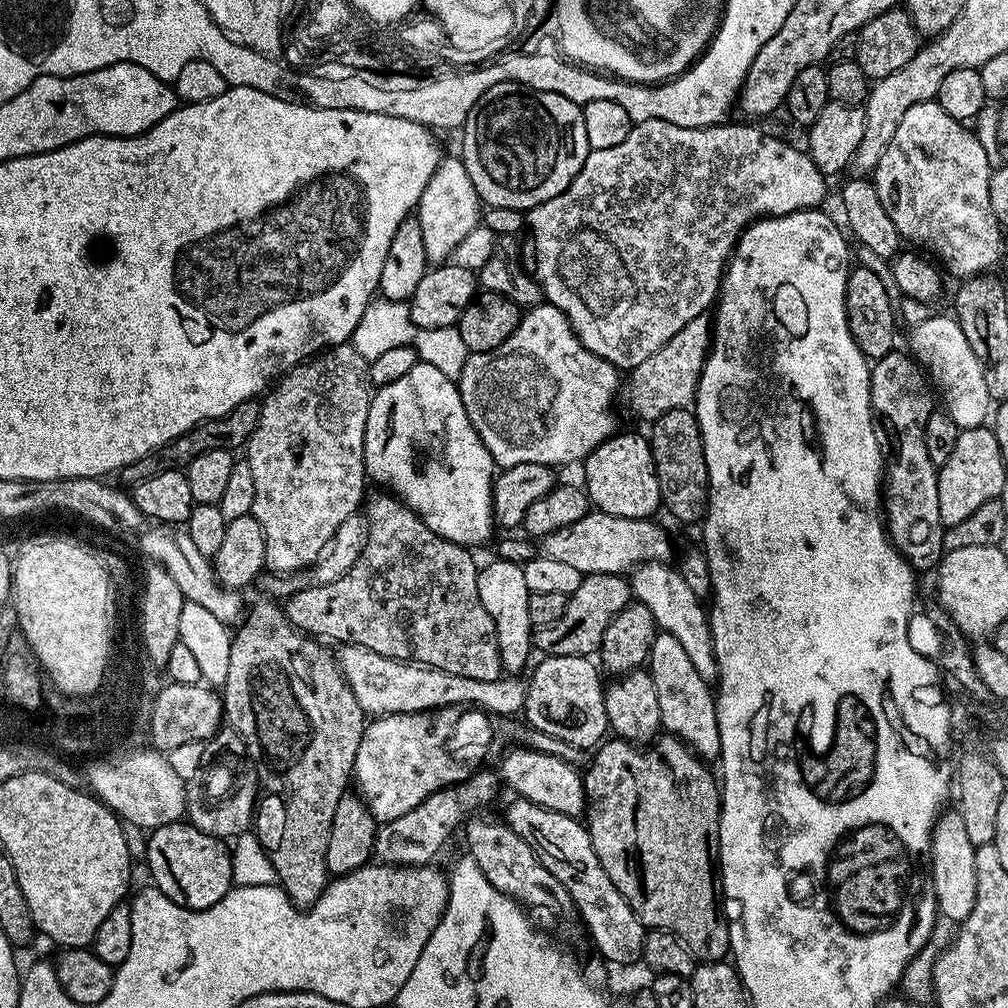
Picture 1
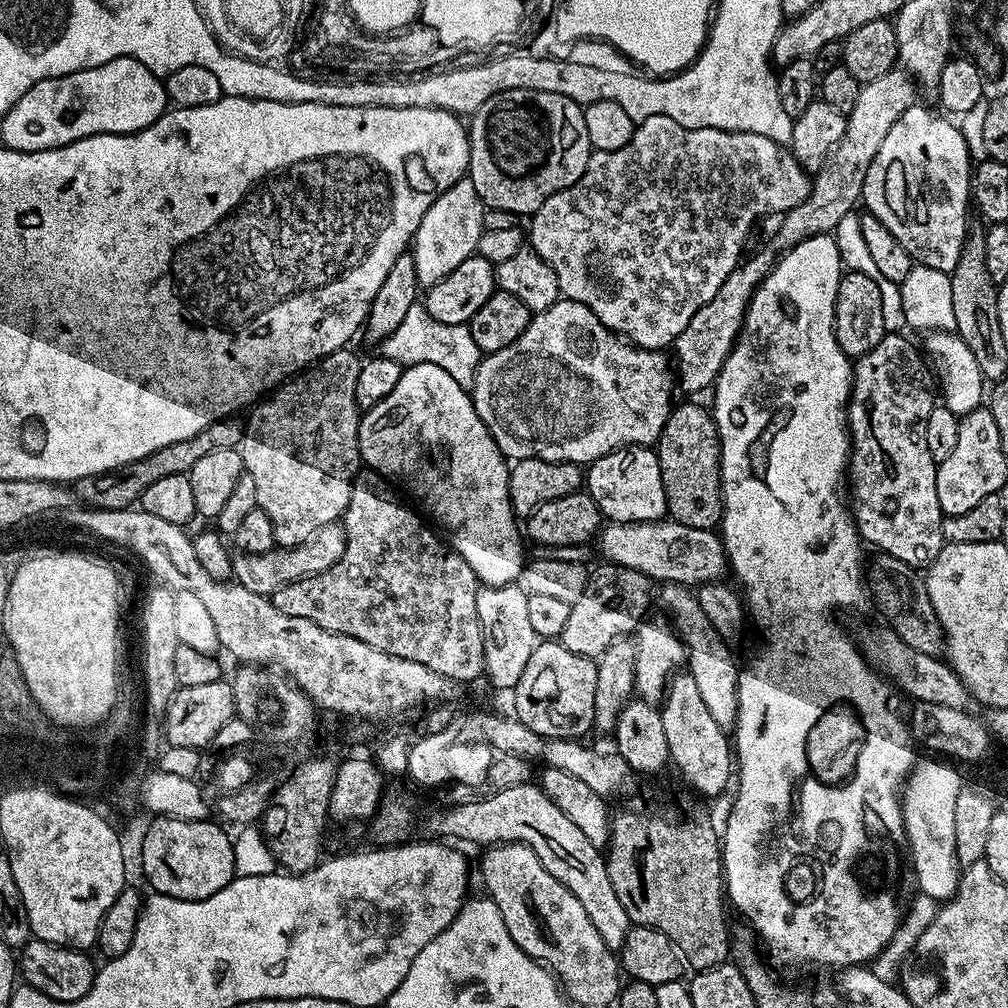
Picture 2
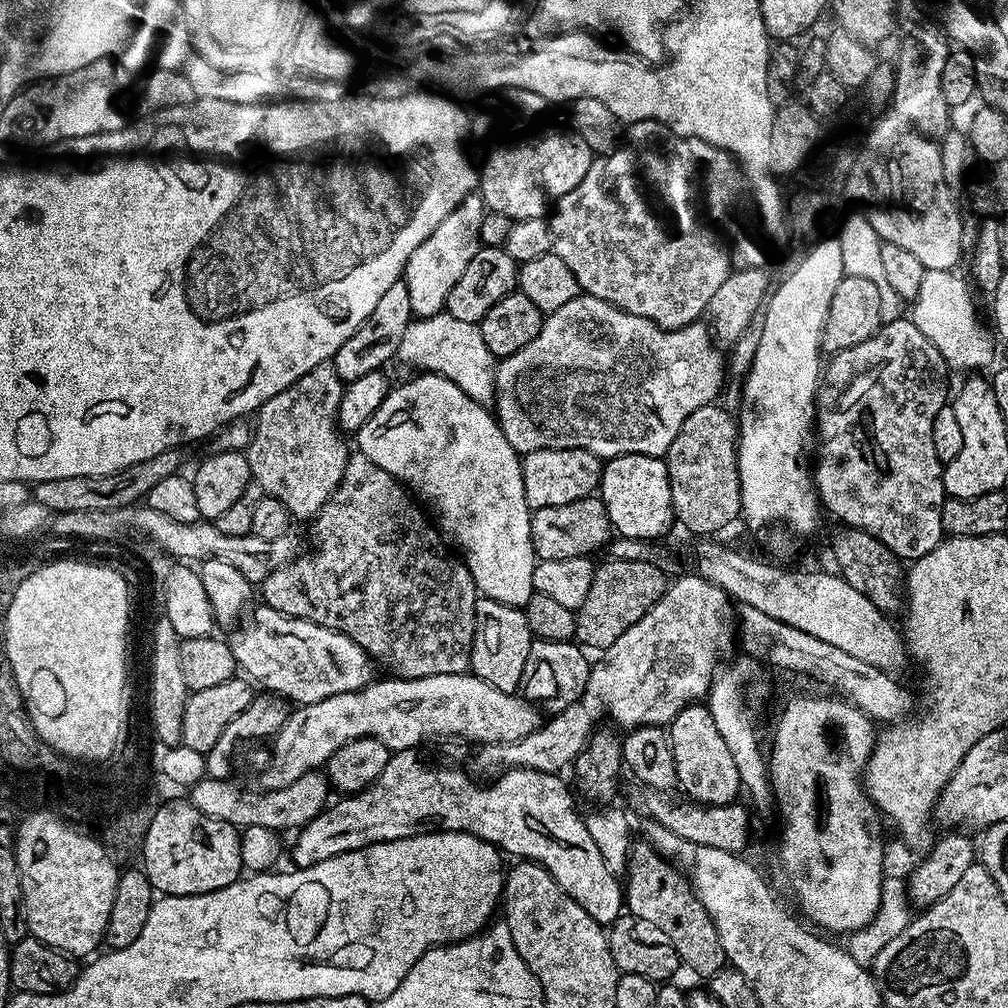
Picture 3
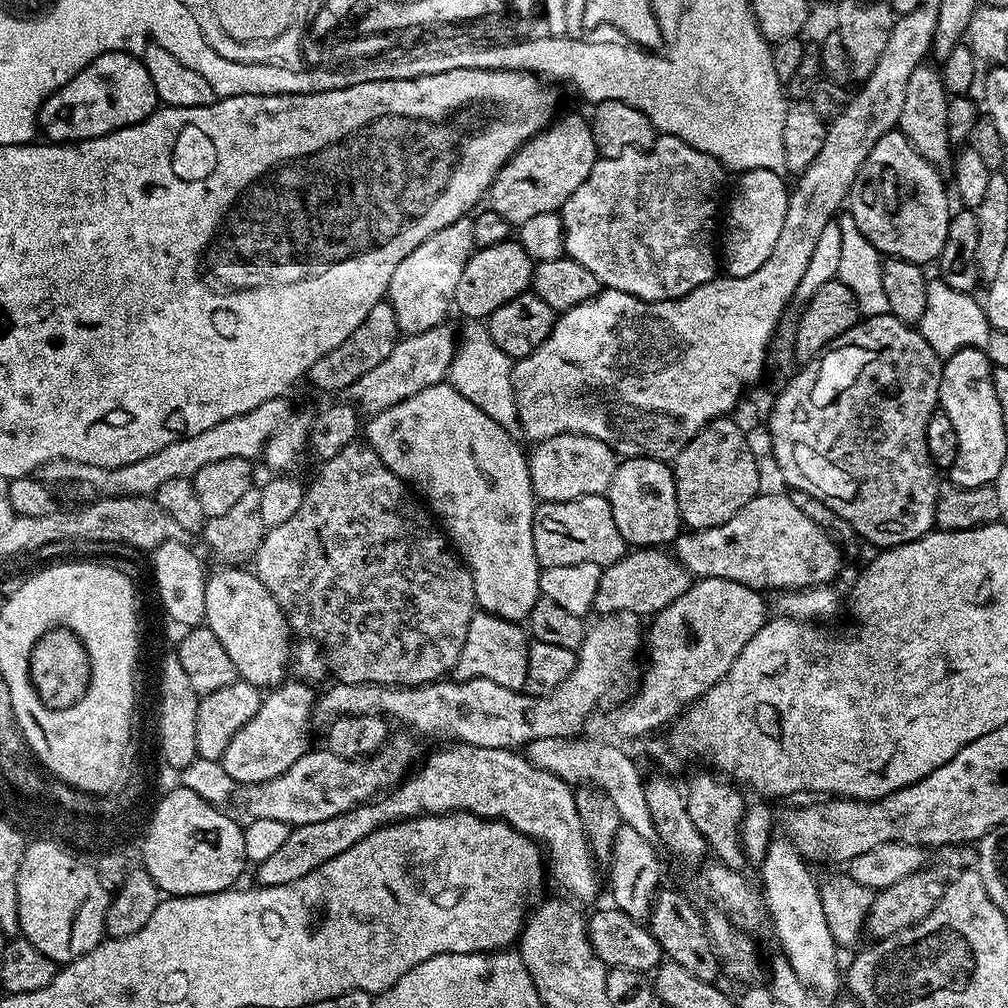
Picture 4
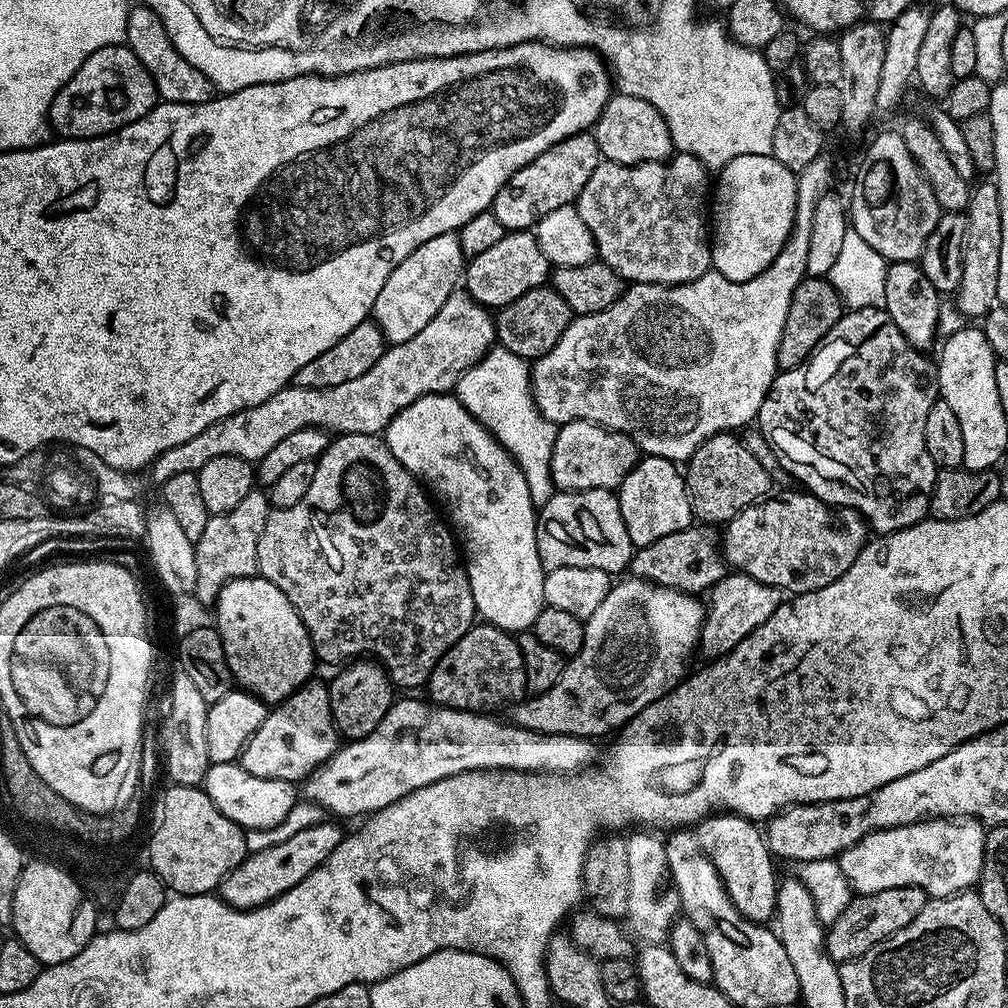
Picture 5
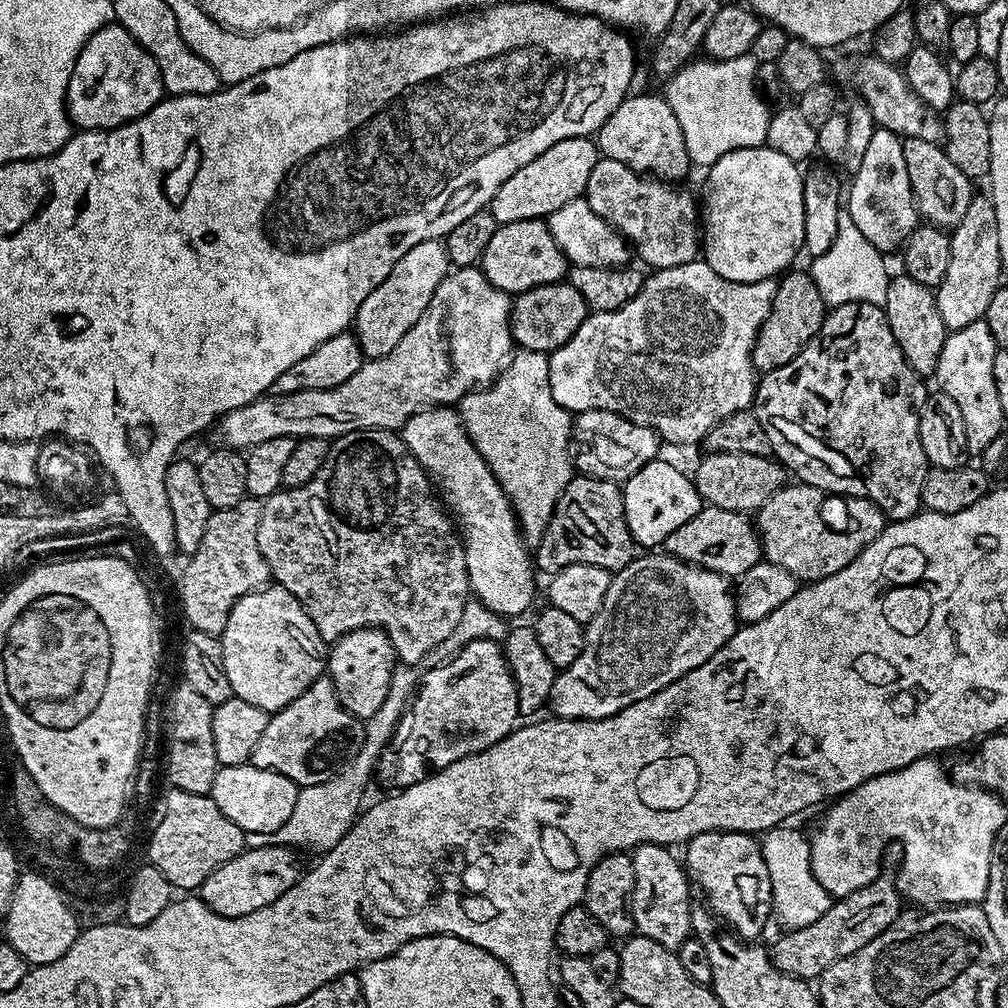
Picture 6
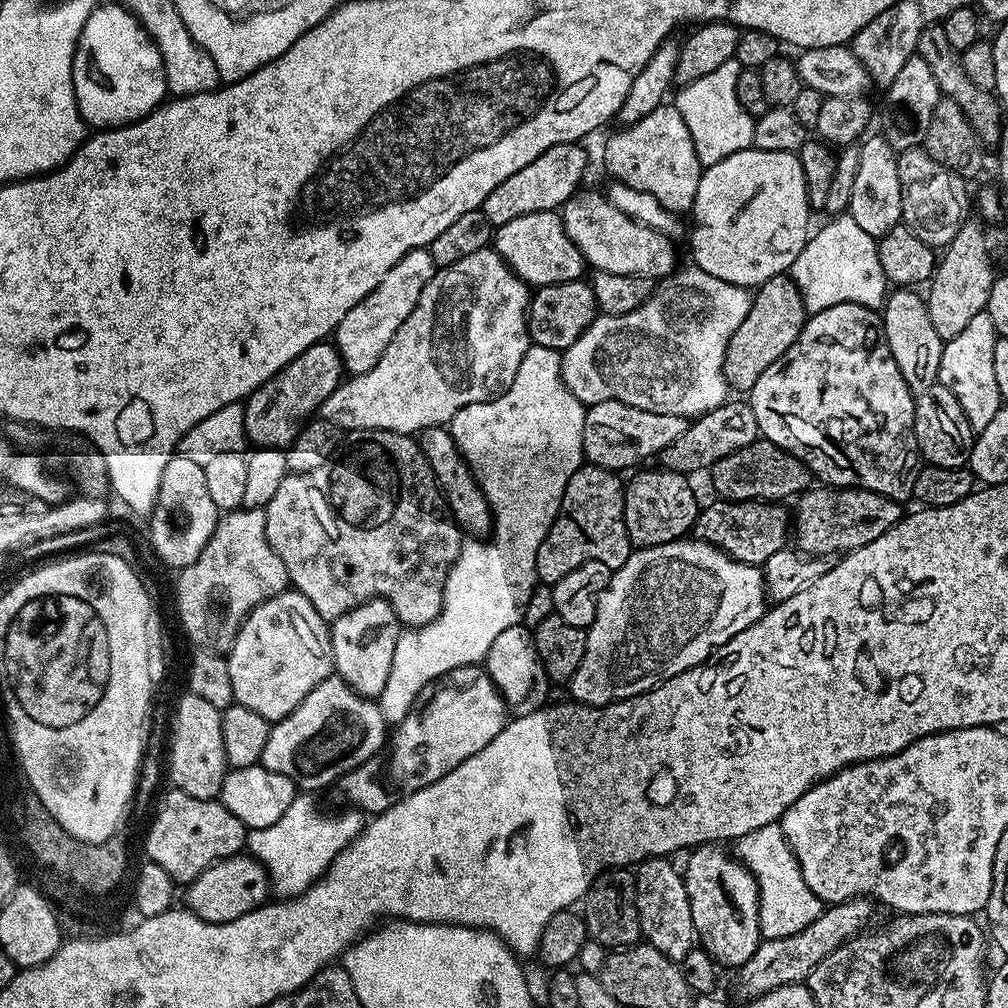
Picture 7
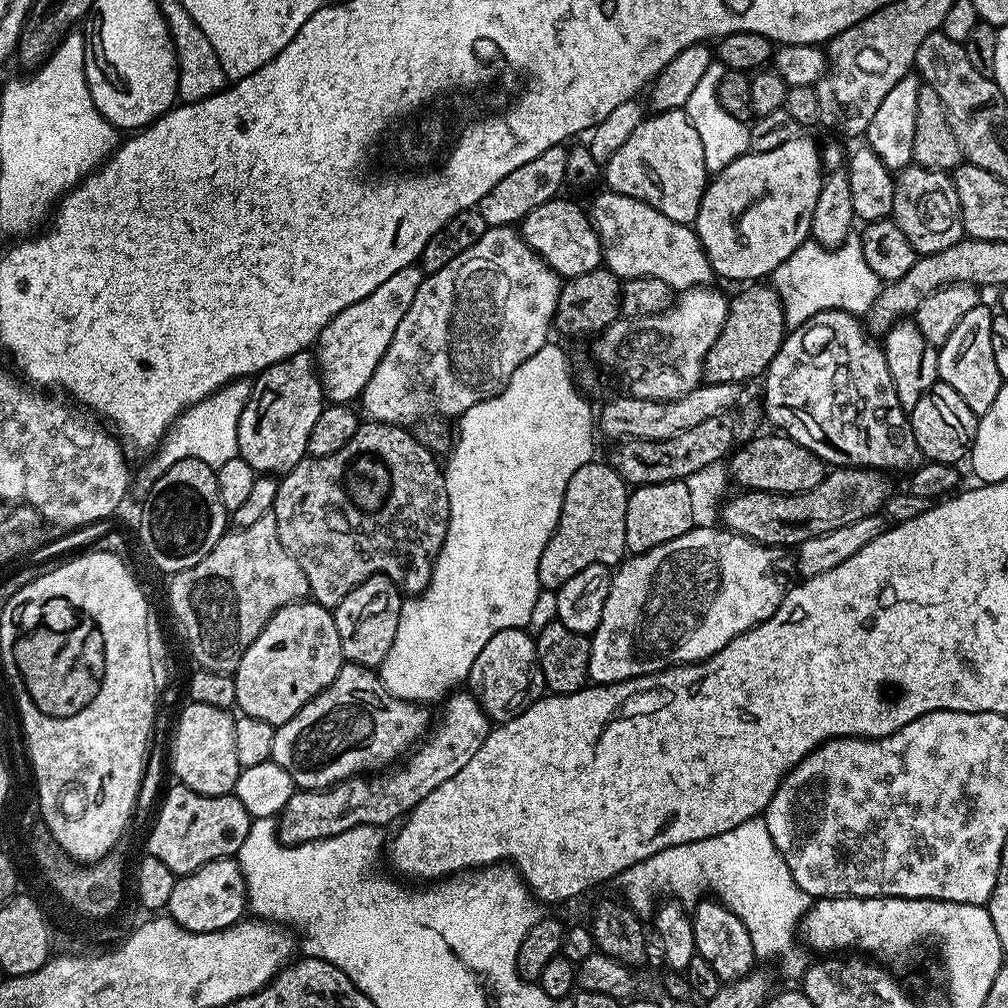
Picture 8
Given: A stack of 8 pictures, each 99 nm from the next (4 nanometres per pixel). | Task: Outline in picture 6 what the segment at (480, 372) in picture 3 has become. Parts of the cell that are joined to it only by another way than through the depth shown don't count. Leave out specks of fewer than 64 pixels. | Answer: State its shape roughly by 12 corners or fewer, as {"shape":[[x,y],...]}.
{"shape":[[517,351],[458,411],[539,544],[574,475],[548,356]]}

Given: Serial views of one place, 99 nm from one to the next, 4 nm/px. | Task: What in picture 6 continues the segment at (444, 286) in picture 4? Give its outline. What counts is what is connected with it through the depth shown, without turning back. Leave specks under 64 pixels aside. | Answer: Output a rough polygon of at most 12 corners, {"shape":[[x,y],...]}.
{"shape":[[440,240],[406,250],[356,312],[370,360],[422,318],[449,271]]}

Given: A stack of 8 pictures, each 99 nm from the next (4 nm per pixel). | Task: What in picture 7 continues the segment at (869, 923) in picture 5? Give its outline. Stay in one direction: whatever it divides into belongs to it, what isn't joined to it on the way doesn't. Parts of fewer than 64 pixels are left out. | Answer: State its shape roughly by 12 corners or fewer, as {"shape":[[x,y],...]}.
{"shape":[[873,901],[825,907],[798,934],[761,939],[738,970],[749,1002],[805,983],[865,931]]}

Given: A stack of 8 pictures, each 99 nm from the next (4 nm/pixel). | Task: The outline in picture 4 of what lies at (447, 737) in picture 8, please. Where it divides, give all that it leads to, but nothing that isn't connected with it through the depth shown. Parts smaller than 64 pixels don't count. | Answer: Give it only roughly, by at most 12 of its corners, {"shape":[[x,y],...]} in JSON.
{"shape":[[478,610],[455,679],[523,689],[529,633]]}

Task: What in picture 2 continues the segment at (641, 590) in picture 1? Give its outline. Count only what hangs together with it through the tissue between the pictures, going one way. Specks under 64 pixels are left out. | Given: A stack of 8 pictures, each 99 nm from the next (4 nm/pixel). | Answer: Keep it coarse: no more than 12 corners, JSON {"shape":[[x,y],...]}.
{"shape":[[665,583],[658,604],[714,722],[737,720],[740,668],[696,592]]}

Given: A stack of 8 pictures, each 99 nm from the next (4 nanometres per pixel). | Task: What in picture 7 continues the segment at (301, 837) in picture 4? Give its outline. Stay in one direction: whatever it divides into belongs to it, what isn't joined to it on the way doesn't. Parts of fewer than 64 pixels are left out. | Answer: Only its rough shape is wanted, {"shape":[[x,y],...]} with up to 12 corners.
{"shape":[[251,854],[212,864],[187,885],[187,911],[234,922],[265,903]]}

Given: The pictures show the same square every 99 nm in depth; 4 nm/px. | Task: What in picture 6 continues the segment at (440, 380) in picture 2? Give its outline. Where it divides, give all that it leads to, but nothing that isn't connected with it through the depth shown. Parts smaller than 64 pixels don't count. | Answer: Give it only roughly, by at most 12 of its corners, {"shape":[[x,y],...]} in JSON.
{"shape":[[452,406],[402,439],[462,537],[475,597],[505,618],[536,596],[512,503]]}

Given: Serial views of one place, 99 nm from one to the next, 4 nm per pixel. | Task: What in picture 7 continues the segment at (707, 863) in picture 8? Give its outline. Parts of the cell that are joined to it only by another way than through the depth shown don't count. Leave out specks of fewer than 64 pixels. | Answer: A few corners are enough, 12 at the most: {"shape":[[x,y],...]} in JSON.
{"shape":[[779,823],[735,841],[762,890],[760,935],[806,930],[822,902]]}

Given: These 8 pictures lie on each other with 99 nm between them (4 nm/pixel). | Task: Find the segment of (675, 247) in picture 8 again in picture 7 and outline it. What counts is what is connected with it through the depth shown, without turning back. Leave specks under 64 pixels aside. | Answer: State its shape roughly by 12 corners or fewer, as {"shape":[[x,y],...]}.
{"shape":[[600,192],[562,206],[595,271],[663,278],[676,248]]}

